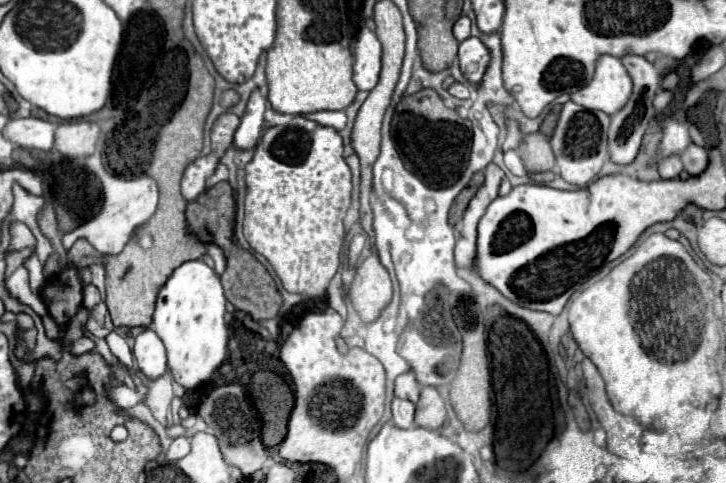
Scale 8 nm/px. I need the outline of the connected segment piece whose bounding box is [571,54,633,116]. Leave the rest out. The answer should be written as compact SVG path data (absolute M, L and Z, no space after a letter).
M603 54L597 60L593 80L579 92L571 94L571 100L583 108L589 108L589 112L601 110L613 116L627 104L631 88L631 76L621 60L617 56Z

